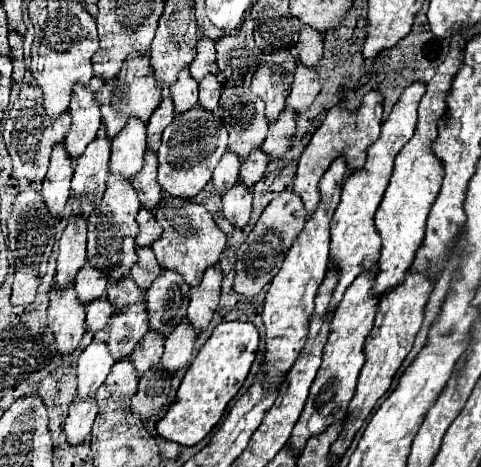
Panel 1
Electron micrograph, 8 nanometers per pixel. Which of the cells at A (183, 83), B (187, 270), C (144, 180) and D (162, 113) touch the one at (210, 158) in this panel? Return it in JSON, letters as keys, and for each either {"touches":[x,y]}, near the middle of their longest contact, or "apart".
{"A":{"touches":[186,110]},"B":{"touches":[181,198]},"C":{"touches":[157,174]},"D":{"touches":[162,133]}}

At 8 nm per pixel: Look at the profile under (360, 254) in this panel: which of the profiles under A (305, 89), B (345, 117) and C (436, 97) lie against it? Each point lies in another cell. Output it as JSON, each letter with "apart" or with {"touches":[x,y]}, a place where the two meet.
{"A":"apart","B":{"touches":[368,148]},"C":{"touches":[390,178]}}

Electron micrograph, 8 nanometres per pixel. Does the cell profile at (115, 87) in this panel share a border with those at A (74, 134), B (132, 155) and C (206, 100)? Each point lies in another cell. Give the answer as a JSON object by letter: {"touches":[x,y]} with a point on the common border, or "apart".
{"A":{"touches":[99,106]},"B":{"touches":[126,122]},"C":"apart"}

